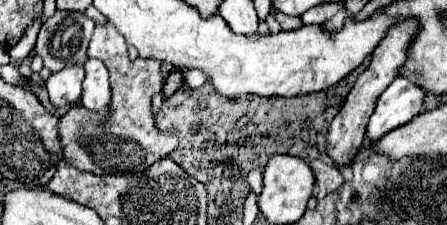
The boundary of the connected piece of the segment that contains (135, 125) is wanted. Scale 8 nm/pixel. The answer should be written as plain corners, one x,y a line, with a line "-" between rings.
96,24
88,56
106,64
110,76
112,116
108,120
96,118
96,112
76,106
60,118
60,140
64,142
66,160
78,170
92,174
138,174
148,170
154,162
168,158
178,150
178,138
174,134
162,134
154,126
152,96
162,90
160,60
140,58
130,60
122,34
112,24

